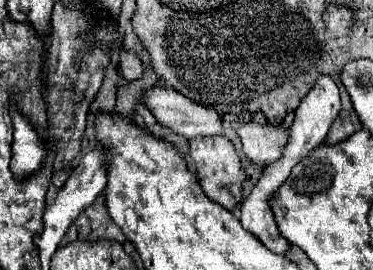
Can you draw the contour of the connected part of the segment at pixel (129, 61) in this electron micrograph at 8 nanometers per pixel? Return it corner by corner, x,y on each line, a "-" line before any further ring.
120,53
120,67
126,79
138,79
142,77
142,63
138,57
130,55
130,53

